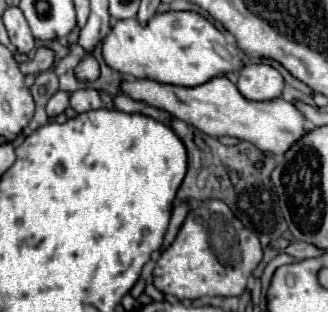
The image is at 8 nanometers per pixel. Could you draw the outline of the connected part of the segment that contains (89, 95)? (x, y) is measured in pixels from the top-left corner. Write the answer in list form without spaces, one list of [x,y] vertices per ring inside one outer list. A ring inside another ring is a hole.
[[[77,89],[75,93],[71,93],[71,107],[77,113],[83,111],[91,111],[91,109],[101,109],[101,99],[99,93],[95,89]]]

